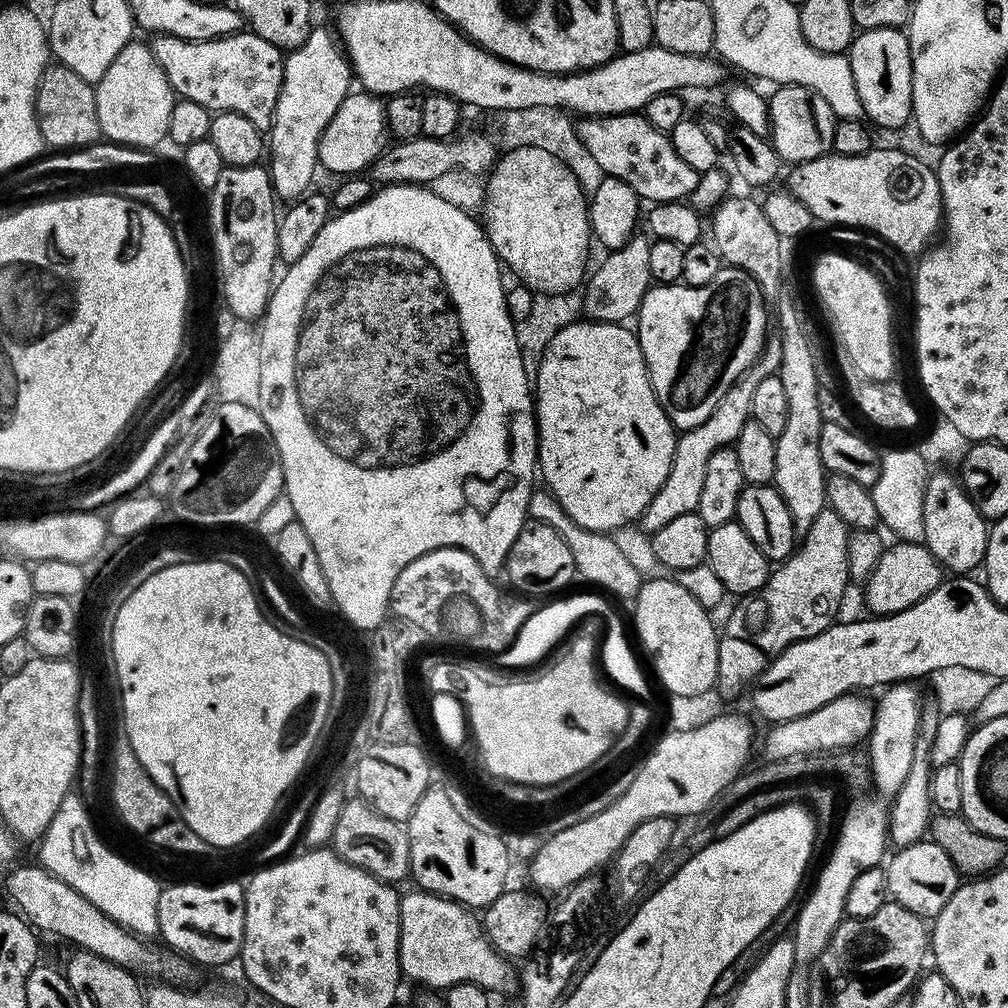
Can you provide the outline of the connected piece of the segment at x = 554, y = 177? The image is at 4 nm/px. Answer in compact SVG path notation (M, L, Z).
M526 146L505 151L503 154L505 156L501 155L487 173L484 184L482 227L488 235L490 246L496 252L501 265L507 271L509 268L526 287L533 288L533 293L549 296L577 291L589 267L588 240L593 239L590 204L578 178L562 161L550 154L550 150Z

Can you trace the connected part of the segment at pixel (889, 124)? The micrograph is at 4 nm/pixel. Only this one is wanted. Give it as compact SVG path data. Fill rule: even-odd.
M899 28L857 31L846 55L864 116L880 128L900 128L909 123L912 120L912 51L907 31Z

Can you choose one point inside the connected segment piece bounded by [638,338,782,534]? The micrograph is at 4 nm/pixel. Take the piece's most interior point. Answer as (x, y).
(679, 494)

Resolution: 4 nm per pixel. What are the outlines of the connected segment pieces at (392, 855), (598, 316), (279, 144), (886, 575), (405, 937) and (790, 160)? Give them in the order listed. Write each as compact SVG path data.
M359 798L345 799L342 814L338 814L338 826L334 826L330 847L346 862L366 870L386 884L395 885L396 880L407 877L412 866L407 827L401 821L378 814Z
M633 234L622 247L611 249L607 253L608 257L596 269L594 269L595 267L591 269L582 290L584 298L582 312L589 321L624 324L639 313L642 298L654 284L654 279L652 280L652 248L648 245L649 237L640 235Z
M313 27L306 42L293 49L284 61L283 84L279 91L272 125L268 129L268 169L272 178L273 191L284 202L292 202L305 195L313 185L319 167L317 147L321 134L338 110L338 106L349 95L352 86L353 72L344 50L339 46L335 33L328 27Z
M896 542L893 548L892 545L885 547L878 566L874 566L871 578L866 581L869 613L889 616L892 612L906 610L933 592L945 576L945 569L923 542Z
M411 891L401 895L399 908L399 964L401 975L405 979L410 978L422 984L421 987L430 990L443 990L450 985L457 985L458 982L474 982L492 994L496 992L506 994L517 989L517 971L509 965L511 963L507 957L494 951L484 934L483 923L471 909L460 905L455 900L434 895L432 892Z
M781 83L773 96L767 97L768 131L774 150L785 165L795 166L810 162L832 152L834 126L838 117L830 110L830 102L814 90L797 84Z

